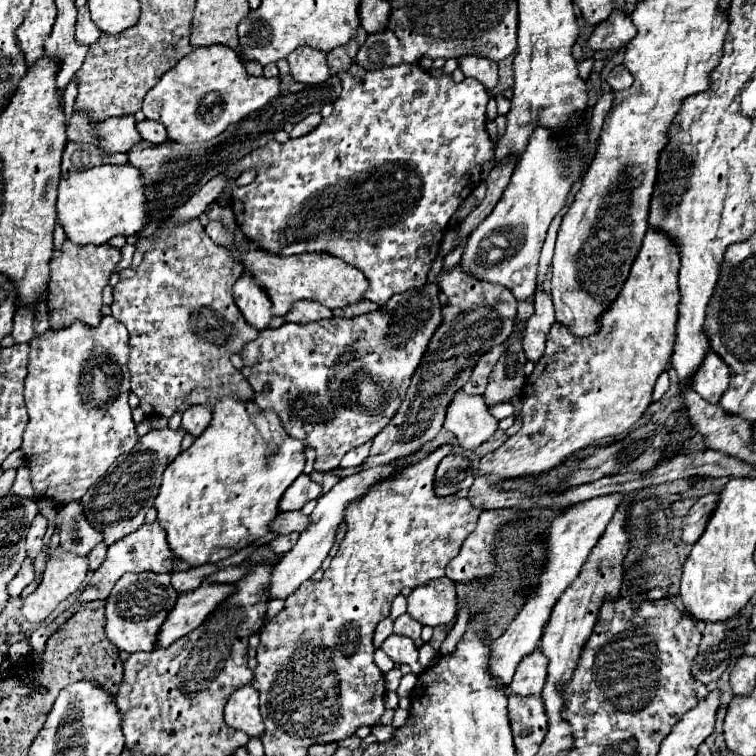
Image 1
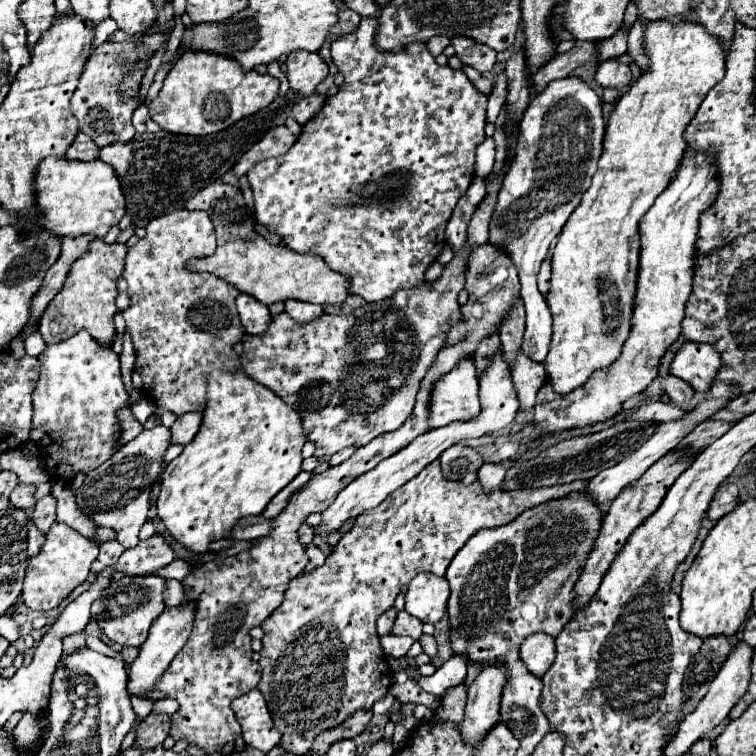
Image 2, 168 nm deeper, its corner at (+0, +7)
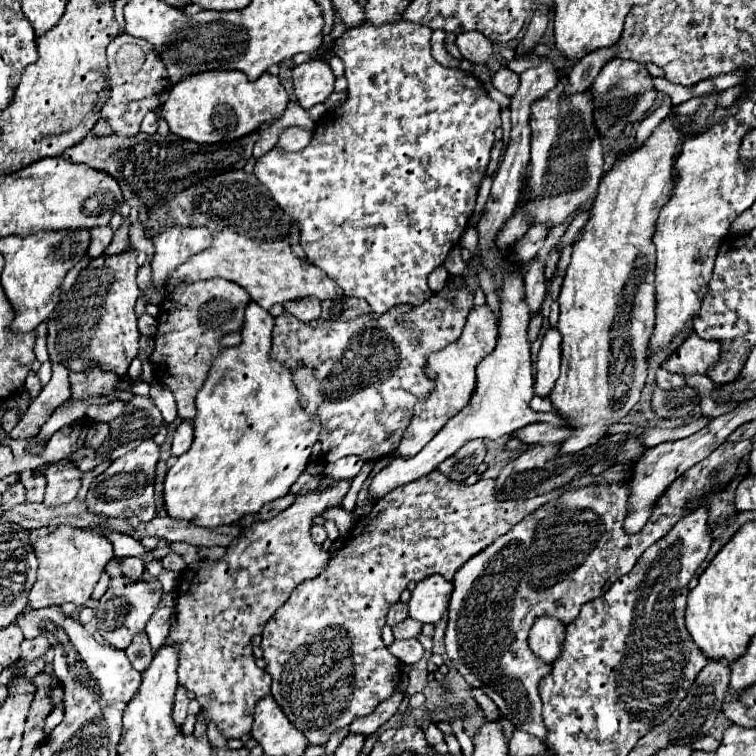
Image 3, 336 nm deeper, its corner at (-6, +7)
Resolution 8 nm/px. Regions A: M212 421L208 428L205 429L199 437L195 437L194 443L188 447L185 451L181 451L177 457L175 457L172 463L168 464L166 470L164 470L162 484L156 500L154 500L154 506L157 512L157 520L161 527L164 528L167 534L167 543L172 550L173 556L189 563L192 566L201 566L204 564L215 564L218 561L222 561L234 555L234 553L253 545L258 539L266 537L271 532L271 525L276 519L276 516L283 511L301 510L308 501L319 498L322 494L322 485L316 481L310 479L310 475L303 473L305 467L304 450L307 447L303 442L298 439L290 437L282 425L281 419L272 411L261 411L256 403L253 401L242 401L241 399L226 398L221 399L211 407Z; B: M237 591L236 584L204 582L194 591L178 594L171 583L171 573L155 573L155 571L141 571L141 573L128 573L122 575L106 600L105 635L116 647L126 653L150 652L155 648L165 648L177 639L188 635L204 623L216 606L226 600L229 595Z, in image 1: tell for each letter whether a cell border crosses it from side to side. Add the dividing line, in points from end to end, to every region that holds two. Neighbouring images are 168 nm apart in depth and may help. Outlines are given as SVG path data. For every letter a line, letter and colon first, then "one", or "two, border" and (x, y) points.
A: two, border (302, 473), (287, 487), (281, 496), (278, 506), (281, 511)
B: two, border (179, 594), (167, 617), (159, 627), (155, 642), (157, 647)

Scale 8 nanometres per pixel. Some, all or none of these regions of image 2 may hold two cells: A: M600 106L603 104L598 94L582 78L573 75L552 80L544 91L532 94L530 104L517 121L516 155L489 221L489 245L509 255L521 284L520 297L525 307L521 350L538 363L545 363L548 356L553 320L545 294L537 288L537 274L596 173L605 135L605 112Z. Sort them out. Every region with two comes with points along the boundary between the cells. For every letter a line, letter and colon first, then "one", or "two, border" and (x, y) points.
A: one

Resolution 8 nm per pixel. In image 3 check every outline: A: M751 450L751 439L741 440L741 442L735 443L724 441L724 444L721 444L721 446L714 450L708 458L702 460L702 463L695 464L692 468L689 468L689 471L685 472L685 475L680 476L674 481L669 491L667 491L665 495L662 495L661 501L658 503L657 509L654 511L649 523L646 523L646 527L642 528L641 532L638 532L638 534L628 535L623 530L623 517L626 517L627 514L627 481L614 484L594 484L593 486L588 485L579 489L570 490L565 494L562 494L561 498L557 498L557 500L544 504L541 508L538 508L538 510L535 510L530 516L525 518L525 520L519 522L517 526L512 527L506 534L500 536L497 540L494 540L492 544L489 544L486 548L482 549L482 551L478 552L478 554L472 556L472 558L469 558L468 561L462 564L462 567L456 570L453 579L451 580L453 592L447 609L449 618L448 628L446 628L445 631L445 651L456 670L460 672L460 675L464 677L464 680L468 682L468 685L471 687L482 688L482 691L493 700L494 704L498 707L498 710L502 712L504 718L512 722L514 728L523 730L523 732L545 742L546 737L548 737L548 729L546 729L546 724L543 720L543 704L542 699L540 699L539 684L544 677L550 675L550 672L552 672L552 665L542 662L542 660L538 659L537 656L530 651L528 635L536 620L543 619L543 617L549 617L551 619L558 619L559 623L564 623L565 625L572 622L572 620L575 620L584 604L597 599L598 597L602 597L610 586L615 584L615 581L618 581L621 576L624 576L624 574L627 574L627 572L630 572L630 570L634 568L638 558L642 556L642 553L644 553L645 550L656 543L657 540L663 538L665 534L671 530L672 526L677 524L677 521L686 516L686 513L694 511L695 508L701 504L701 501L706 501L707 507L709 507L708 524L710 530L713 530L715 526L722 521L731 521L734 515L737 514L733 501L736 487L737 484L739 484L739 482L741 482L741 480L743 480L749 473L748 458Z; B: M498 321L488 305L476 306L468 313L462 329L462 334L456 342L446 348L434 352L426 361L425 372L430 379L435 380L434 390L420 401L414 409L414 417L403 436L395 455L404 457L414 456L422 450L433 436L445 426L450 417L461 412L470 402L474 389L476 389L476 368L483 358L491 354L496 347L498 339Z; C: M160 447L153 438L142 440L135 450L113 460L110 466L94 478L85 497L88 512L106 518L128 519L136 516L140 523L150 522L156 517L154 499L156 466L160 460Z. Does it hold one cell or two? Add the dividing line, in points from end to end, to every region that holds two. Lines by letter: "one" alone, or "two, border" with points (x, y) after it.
A: one
B: one
C: one

